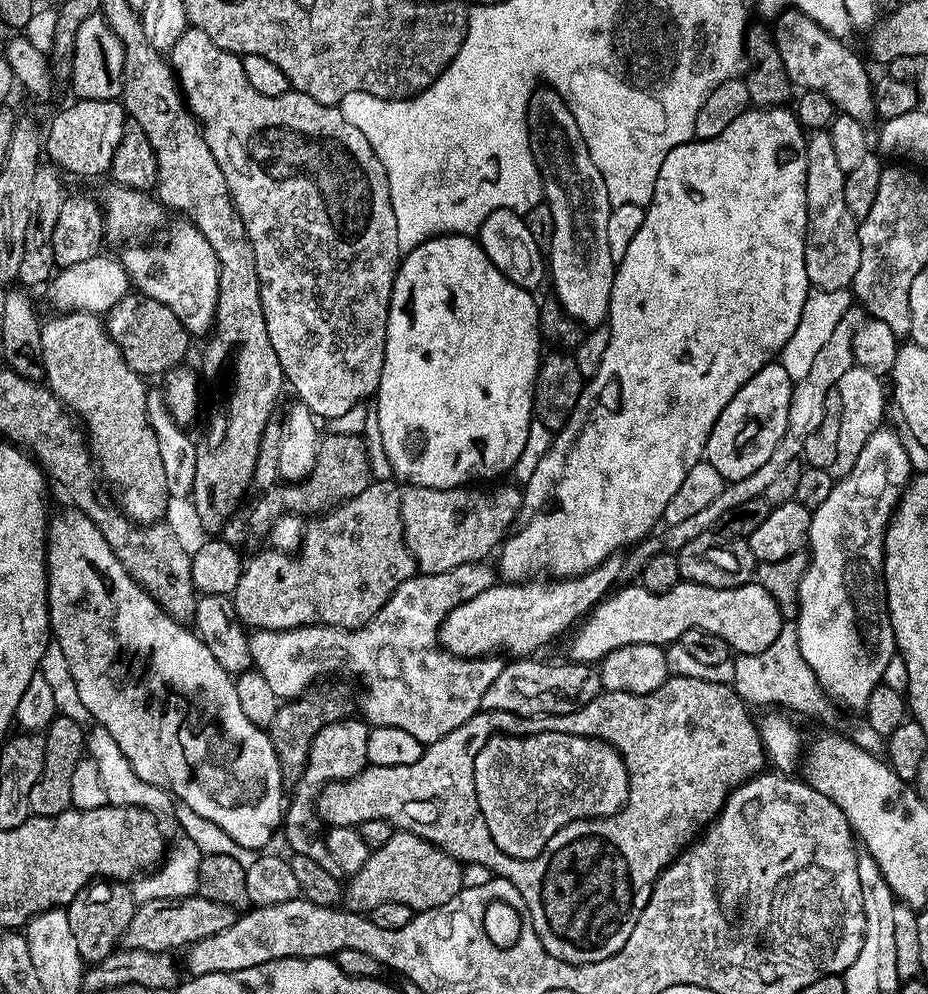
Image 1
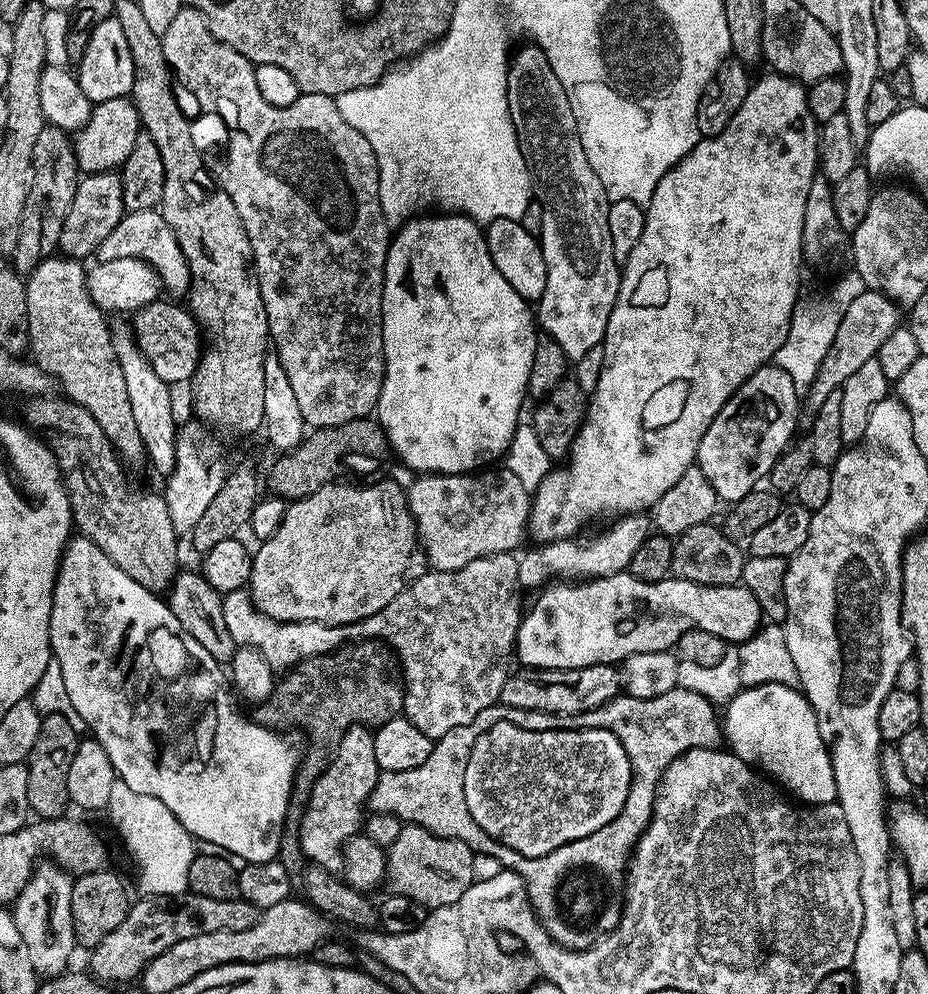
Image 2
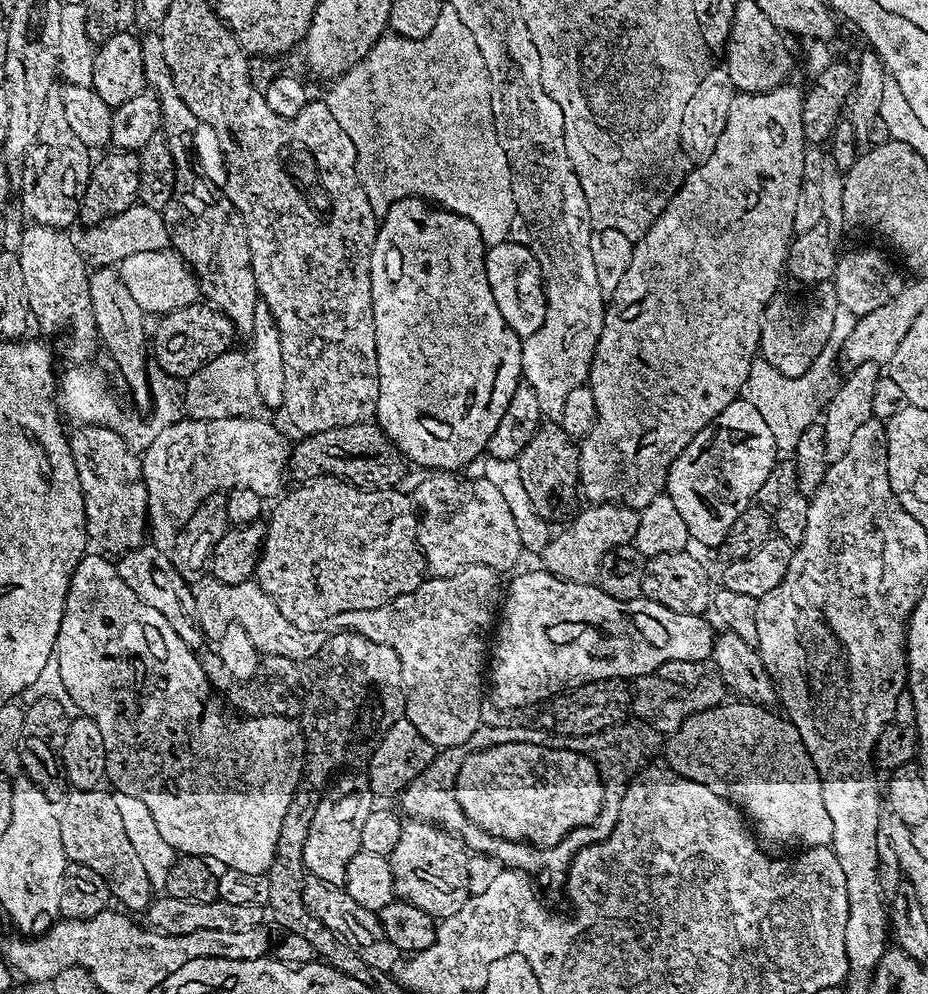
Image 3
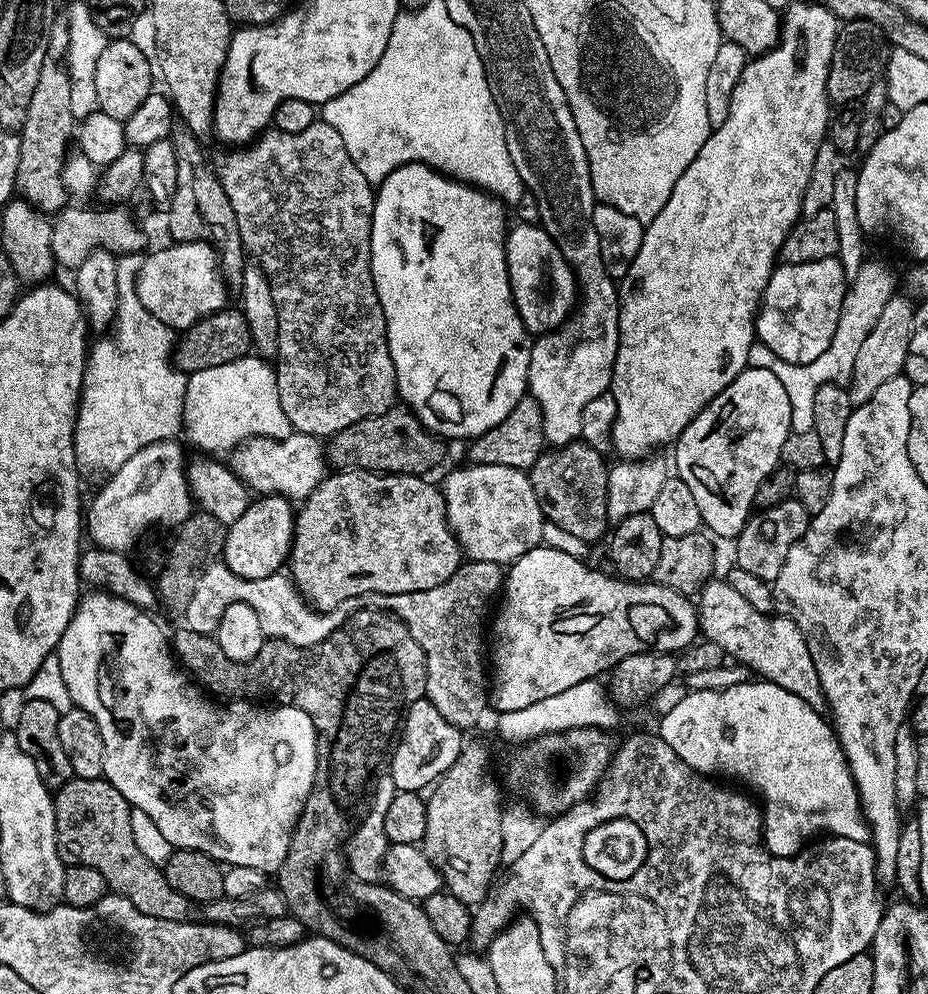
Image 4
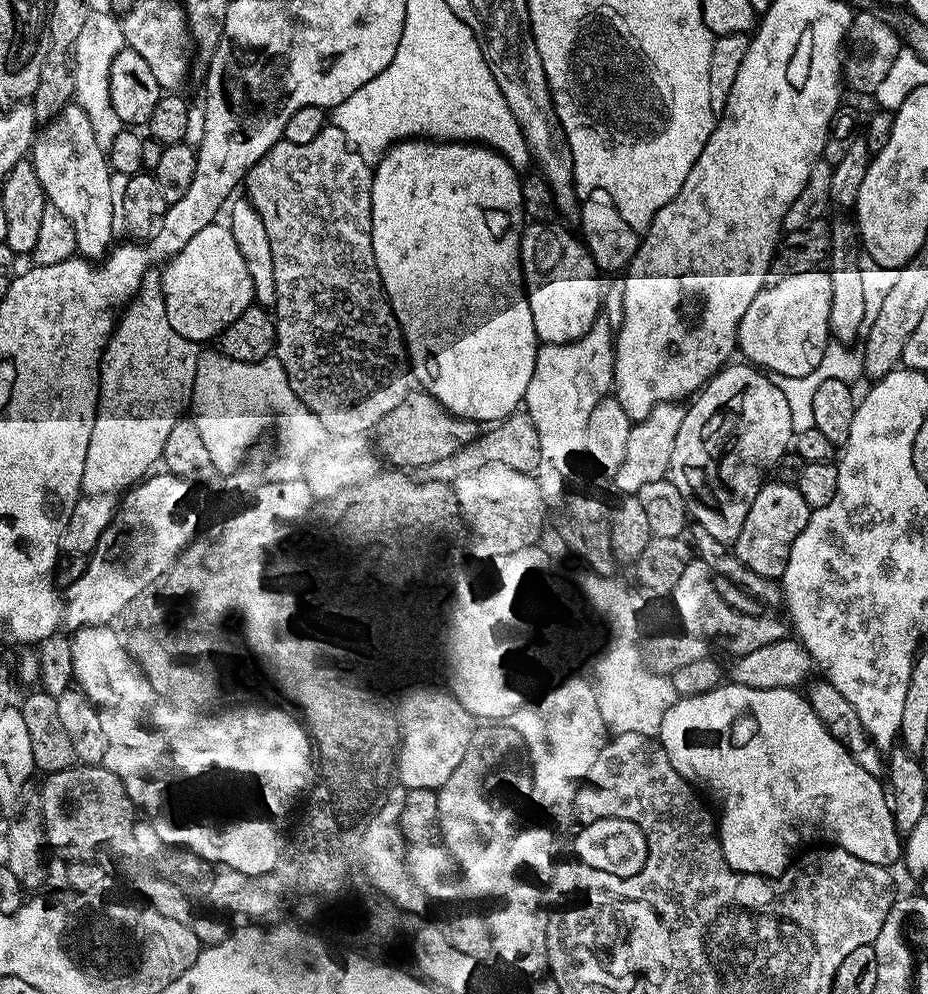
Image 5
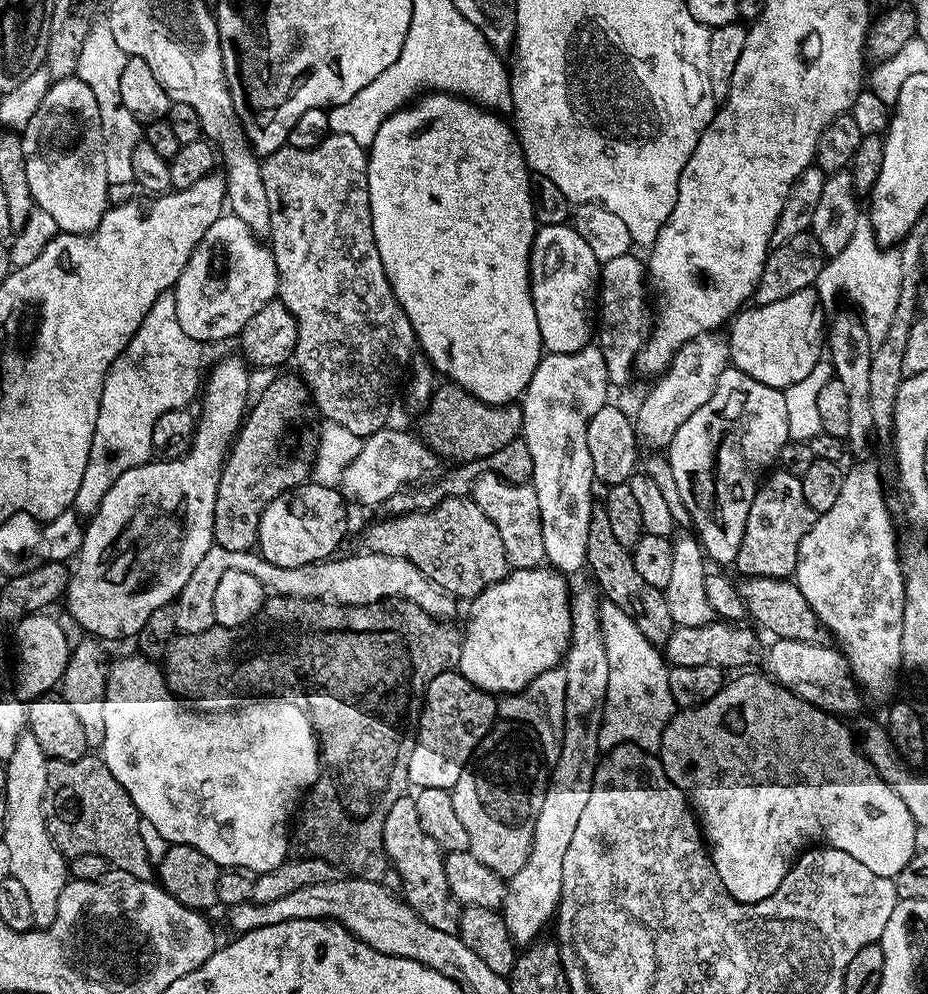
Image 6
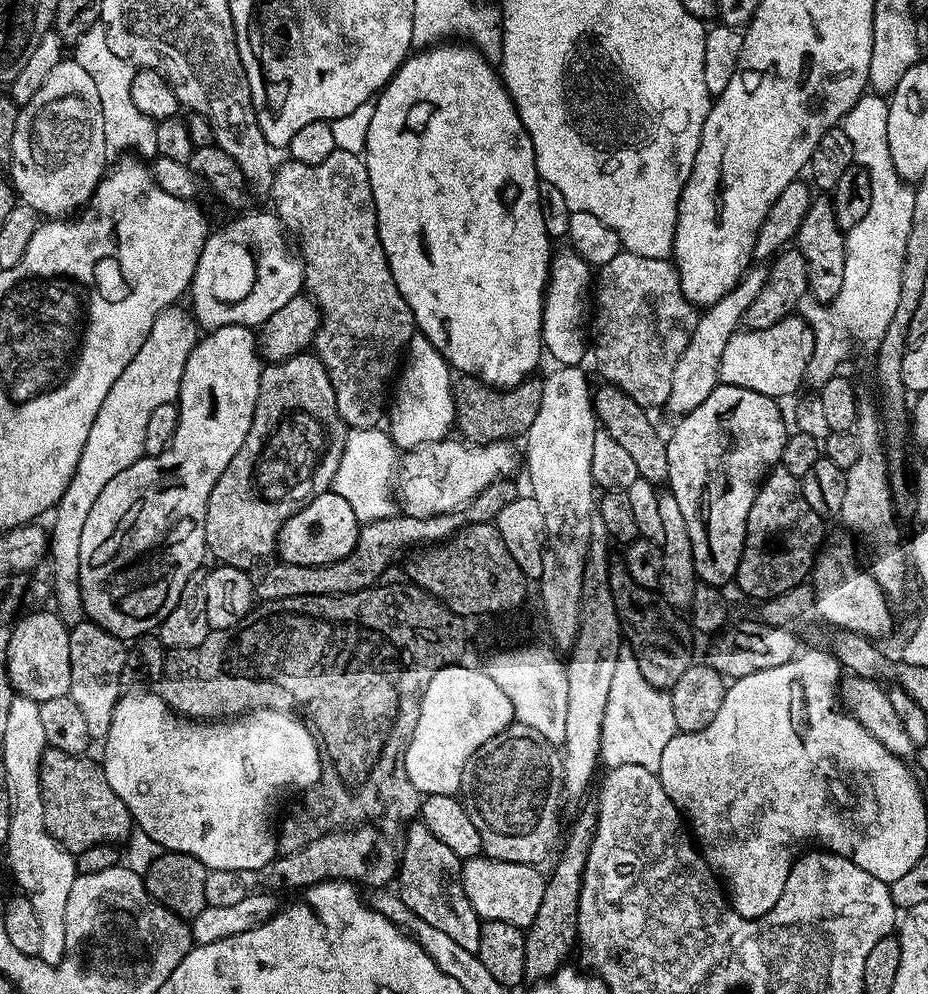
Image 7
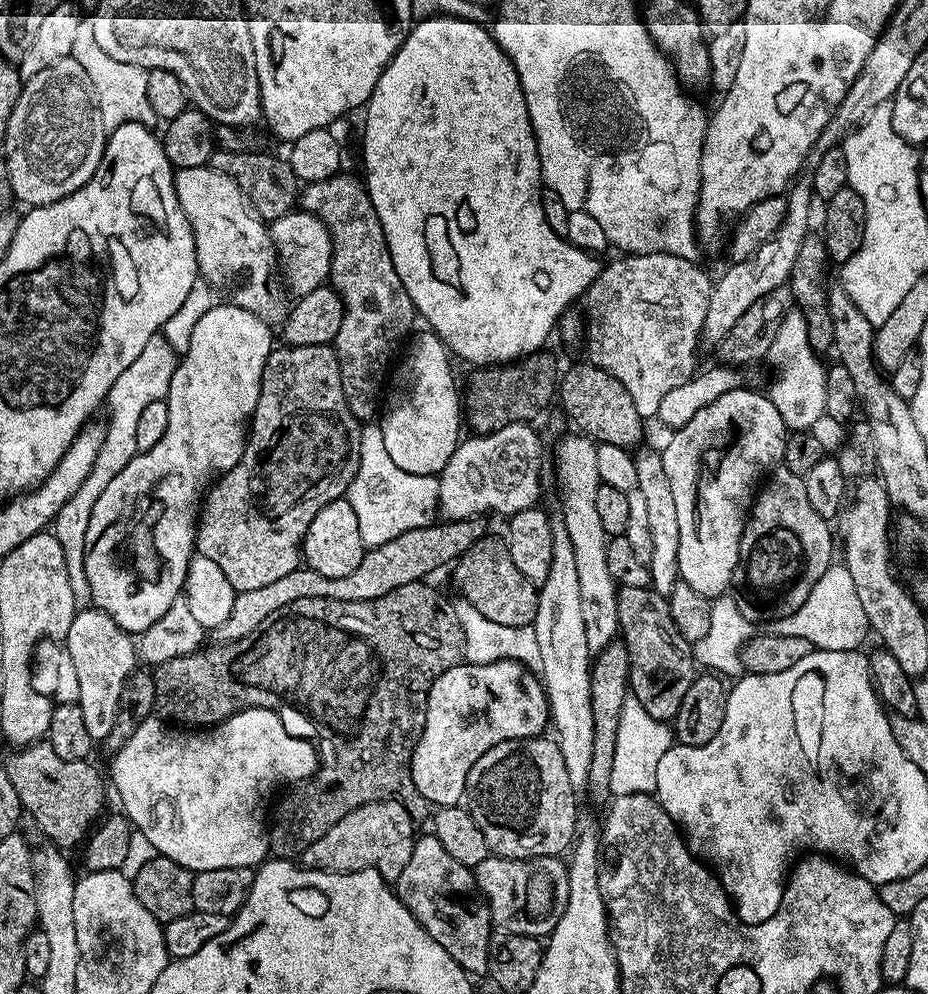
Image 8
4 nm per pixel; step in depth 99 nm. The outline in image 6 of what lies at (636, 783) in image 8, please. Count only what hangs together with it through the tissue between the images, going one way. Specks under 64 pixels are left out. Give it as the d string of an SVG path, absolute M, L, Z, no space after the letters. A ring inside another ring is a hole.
M612 602L601 603L599 622L609 663L603 722L599 728L600 749L609 752L620 744L637 744L642 749L657 751L665 726L676 712L670 694L669 665L657 645L650 643L634 620Z

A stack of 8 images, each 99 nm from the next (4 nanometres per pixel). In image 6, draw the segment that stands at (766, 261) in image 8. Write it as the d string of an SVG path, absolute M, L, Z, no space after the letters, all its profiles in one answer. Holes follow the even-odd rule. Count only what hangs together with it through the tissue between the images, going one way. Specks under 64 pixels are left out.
M709 330L699 333L693 340L688 340L674 354L668 368L655 381L656 384L644 396L640 409L634 412L636 435L652 450L664 450L671 444L674 434L694 414L694 410L710 402L718 374L729 367L729 337L720 330Z

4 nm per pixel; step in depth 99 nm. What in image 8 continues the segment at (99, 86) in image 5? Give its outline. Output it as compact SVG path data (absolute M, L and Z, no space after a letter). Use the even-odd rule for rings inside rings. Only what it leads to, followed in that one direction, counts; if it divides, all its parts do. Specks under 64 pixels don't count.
M90 18L81 19L71 56L86 70L86 76L94 84L99 110L102 112L103 128L107 133L128 121L138 121L151 128L159 123L159 116L154 114L146 93L149 71L134 63L119 62L106 54L106 50L95 41L94 24Z

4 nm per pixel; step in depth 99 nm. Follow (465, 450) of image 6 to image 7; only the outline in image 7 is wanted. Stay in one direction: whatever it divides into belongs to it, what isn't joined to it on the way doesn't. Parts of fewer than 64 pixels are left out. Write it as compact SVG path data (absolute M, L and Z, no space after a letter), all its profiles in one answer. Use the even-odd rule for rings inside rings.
M461 375L454 384L456 398L456 422L455 431L470 444L486 444L499 440L515 441L516 436L523 437L534 426L534 418L538 415L538 406L542 406L542 390L544 381L540 378L529 378L515 384L513 388L493 388L491 384L485 384L477 376Z

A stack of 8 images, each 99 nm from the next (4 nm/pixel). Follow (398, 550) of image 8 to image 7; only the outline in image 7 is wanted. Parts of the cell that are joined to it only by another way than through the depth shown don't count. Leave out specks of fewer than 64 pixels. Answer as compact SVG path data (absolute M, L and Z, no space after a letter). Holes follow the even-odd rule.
M512 478L496 480L477 494L463 510L448 512L443 516L419 520L407 514L397 514L385 520L376 520L372 524L363 525L358 534L358 542L351 554L346 559L333 564L298 566L276 562L273 568L265 570L261 580L255 581L255 599L267 602L295 596L341 596L347 592L362 592L365 589L371 589L381 579L379 576L391 566L396 552L402 551L403 548L408 548L411 544L431 546L447 540L455 532L460 531L465 524L487 524L495 521L502 506L506 506L511 500L518 499L522 494L522 488L519 488L515 482L516 480Z

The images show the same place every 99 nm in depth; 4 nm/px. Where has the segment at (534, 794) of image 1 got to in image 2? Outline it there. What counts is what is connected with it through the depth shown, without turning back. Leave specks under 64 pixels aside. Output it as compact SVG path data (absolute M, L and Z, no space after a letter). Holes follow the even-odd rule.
M493 724L487 728L474 742L474 750L470 750L470 758L466 762L465 770L465 798L466 806L474 818L474 822L486 835L493 840L513 848L517 857L533 860L539 856L550 854L558 850L558 846L568 844L578 838L586 838L601 830L602 826L611 823L614 818L624 809L624 803L628 797L628 791L632 785L632 768L630 758L623 749L622 742L610 730L604 728L558 728L555 730L537 730L519 724Z

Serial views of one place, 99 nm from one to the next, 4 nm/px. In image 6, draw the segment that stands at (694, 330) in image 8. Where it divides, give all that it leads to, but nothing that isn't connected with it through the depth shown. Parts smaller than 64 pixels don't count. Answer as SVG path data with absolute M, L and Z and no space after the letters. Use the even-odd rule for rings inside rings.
M628 252L600 265L598 289L598 346L606 358L609 385L624 384L634 376L636 355L648 341L654 327L654 308L648 305L650 284L646 279L646 264L636 254Z

